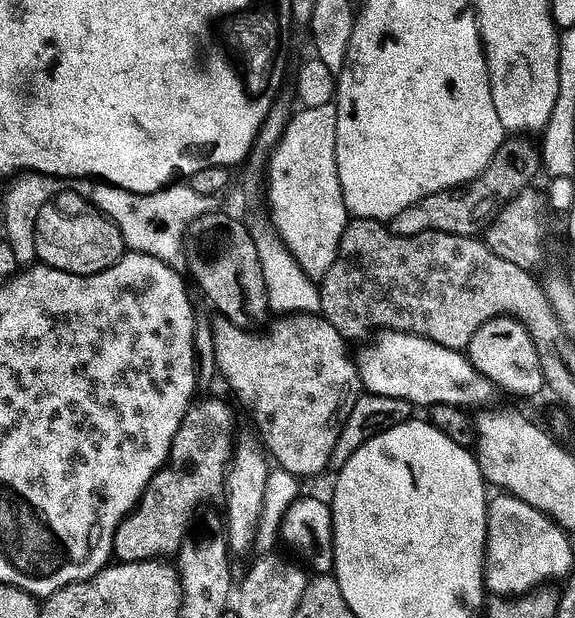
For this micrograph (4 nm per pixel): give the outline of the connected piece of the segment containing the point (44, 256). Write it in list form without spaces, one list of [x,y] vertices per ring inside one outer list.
[[[61,194],[41,213],[37,233],[37,257],[44,267],[71,271],[73,275],[94,275],[117,263],[116,241],[121,238],[118,225],[92,205],[87,198],[76,195],[71,199]]]

